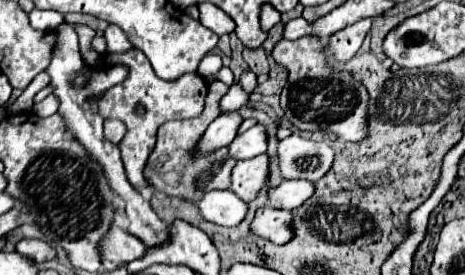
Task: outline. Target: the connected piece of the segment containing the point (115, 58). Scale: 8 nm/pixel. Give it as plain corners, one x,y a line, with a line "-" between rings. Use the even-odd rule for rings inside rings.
130,49
120,55
104,55
100,59
100,65
96,69
88,67
88,71
100,71
106,67
114,67
116,63
128,67
128,77
122,83
118,83
116,87
112,87
110,91
106,91
106,97
100,99
100,115
104,119
120,119
126,123
128,133
118,147
122,151
122,161
124,161
128,181
136,189
142,189
142,187
150,187
148,179
144,179
144,167
148,163
148,155
152,153
152,147
156,144
158,127
166,121
198,117
204,109
204,97
208,93
208,85
198,73
184,75
176,81
164,81
164,79
156,77
156,73
152,71
148,57
136,49
-
138,105
144,109
142,115
136,113

